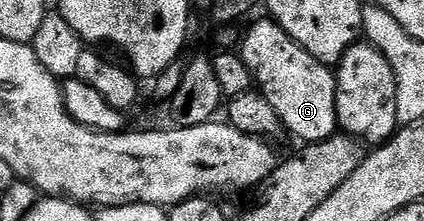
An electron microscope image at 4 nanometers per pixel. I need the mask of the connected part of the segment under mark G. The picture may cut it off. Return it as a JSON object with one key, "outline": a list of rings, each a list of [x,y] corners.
{"outline":[[[263,16],[260,22],[255,22],[247,30],[243,38],[241,53],[249,72],[255,78],[255,86],[259,93],[273,104],[273,112],[283,122],[283,130],[291,133],[293,137],[300,138],[300,143],[310,144],[323,142],[332,138],[339,130],[337,120],[337,88],[335,87],[335,70],[325,65],[321,60],[309,56],[301,44],[297,44],[287,35],[285,28],[281,28],[270,17]]]}

